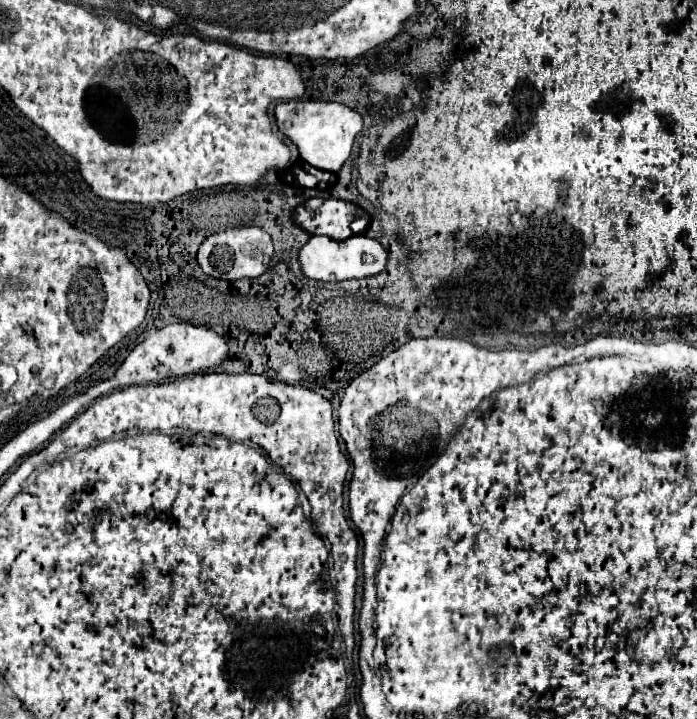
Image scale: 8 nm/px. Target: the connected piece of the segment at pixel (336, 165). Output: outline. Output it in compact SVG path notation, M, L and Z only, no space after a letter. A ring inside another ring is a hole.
M284 101L278 103L274 115L278 129L300 149L300 157L312 167L332 173L342 169L344 161L350 157L352 143L364 125L360 113L348 109L346 105L328 101Z

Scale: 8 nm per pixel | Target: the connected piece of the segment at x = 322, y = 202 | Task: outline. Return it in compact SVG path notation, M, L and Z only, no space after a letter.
M310 199L294 211L294 223L310 235L326 235L330 239L348 239L350 223L364 211L356 203L342 199Z

